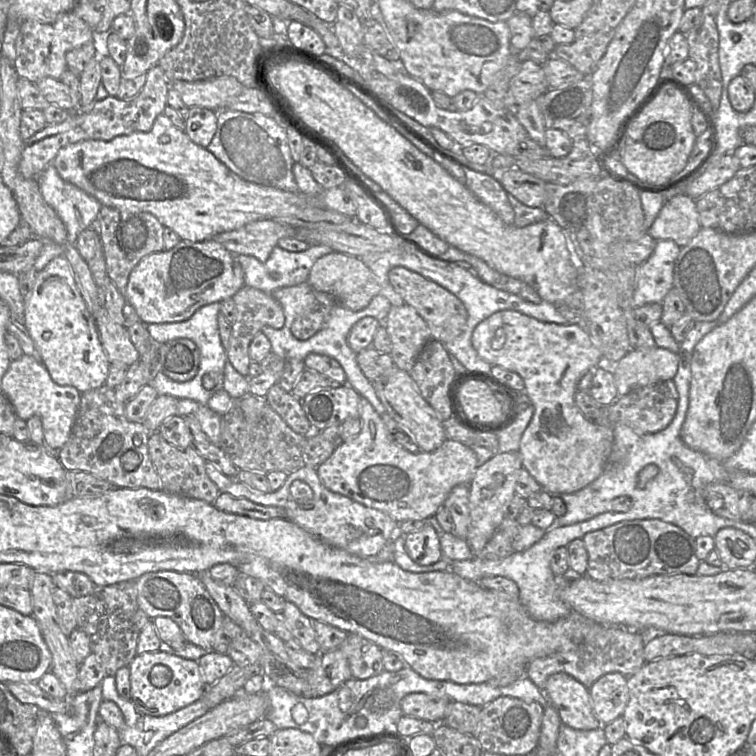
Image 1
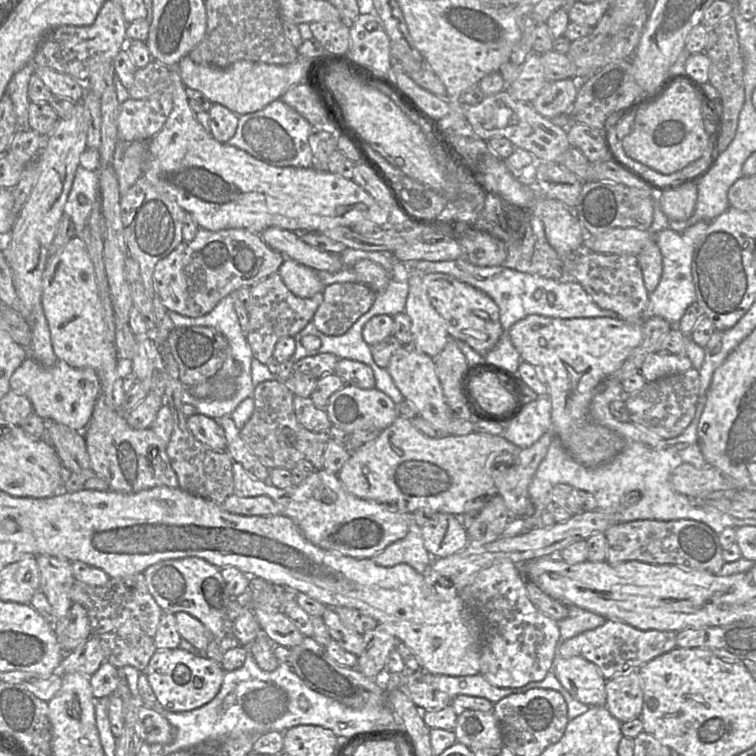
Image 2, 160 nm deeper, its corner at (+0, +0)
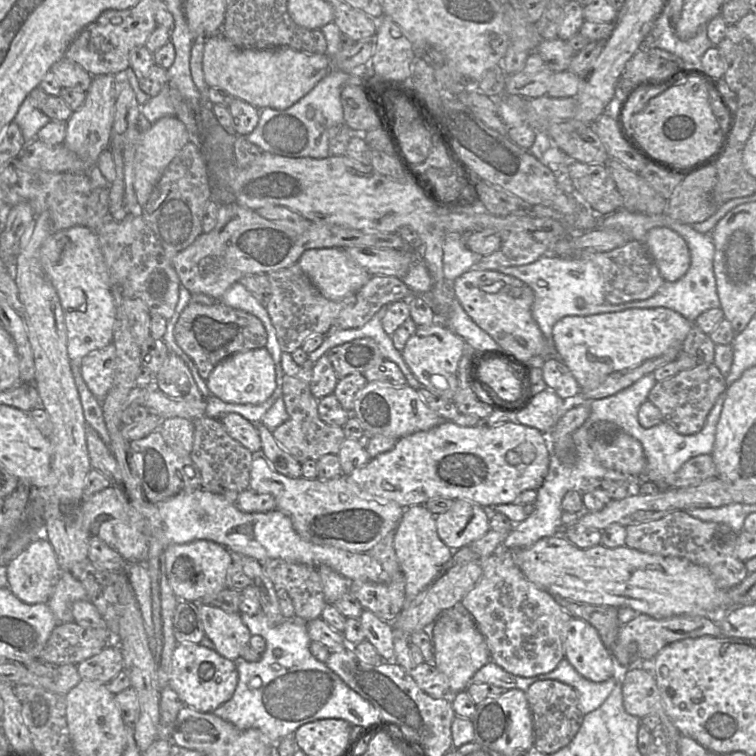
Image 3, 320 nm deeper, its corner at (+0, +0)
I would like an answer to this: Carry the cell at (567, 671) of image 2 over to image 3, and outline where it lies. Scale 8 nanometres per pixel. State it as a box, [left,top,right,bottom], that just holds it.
[564,618,621,682]

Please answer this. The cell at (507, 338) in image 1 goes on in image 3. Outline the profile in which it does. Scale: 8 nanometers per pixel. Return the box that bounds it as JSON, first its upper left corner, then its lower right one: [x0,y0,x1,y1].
[551,308,693,391]

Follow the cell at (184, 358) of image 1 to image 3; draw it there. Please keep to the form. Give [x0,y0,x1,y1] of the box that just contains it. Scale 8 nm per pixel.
[174,301,268,380]

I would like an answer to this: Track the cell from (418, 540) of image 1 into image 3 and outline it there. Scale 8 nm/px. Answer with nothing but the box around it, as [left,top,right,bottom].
[436,500,491,551]

